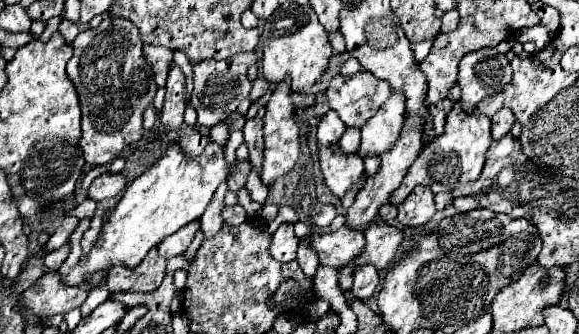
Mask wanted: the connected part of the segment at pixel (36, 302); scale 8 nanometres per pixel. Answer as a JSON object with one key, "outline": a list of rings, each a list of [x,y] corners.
{"outline":[[[46,272],[32,288],[24,292],[24,308],[38,318],[66,314],[86,300],[86,290],[62,284],[58,272]]]}

